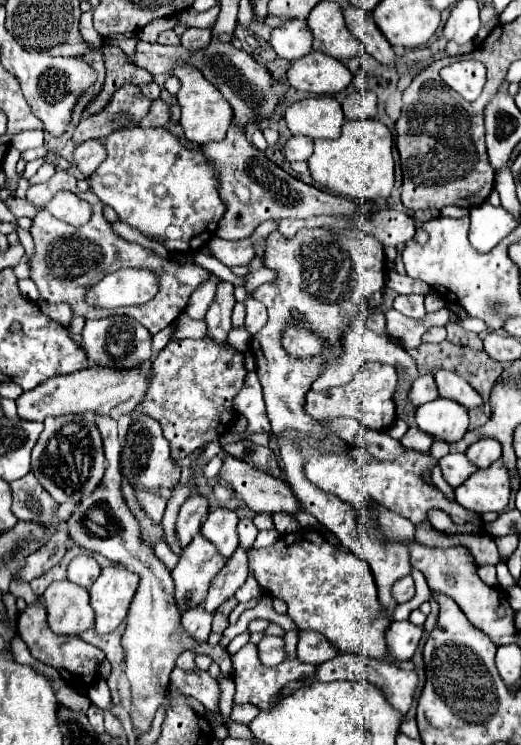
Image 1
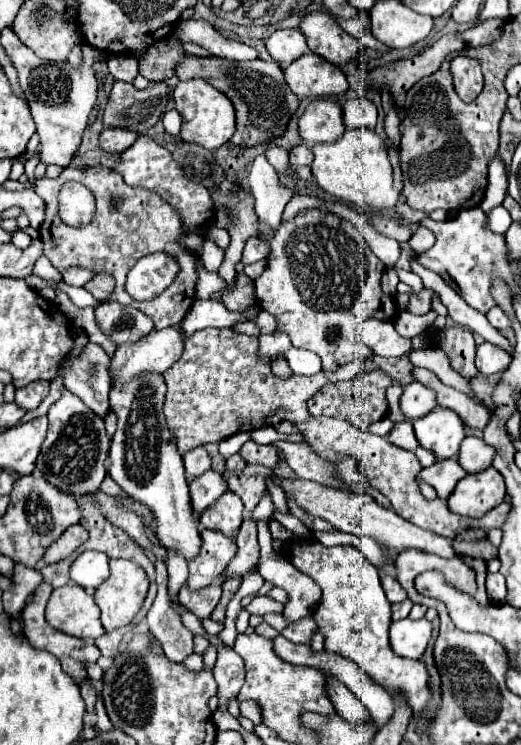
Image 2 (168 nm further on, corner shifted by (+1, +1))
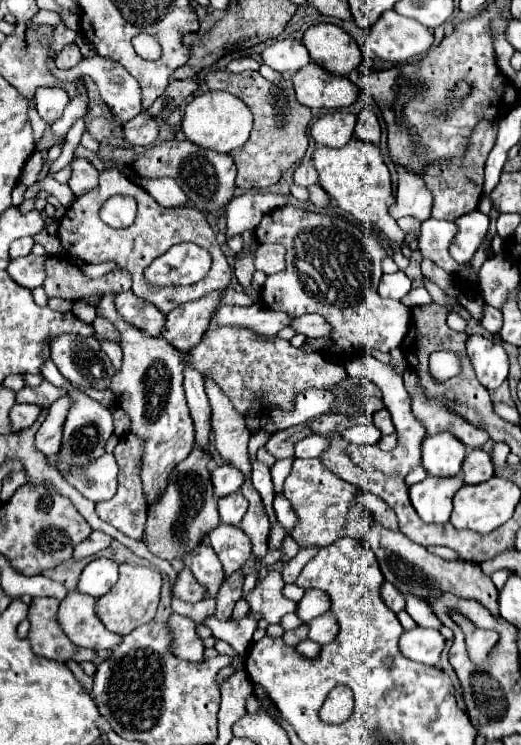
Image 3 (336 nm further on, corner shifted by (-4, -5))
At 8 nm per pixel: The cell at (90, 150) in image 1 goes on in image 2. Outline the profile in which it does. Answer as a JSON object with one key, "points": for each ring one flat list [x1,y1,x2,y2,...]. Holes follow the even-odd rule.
{"points":[[106,128,100,134,100,146,104,148,104,152,124,152,126,148,130,148,132,142,136,142,138,134,132,130,124,130,124,128]]}

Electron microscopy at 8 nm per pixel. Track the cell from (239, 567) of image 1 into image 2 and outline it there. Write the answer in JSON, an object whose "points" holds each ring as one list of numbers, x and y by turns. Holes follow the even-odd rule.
{"points":[[248,516,242,520,240,532,236,534,236,542,238,542,238,552,236,558,232,558,232,562,226,568,224,580,226,578,234,578,234,576,244,576,260,558,260,546,256,540,256,522]]}

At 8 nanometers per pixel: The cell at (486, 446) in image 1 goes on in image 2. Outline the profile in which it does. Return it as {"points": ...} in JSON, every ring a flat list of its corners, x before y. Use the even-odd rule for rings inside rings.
{"points":[[468,436,462,440,458,462,468,474,476,474,490,468,492,460,494,460,494,448,488,446,482,438]]}

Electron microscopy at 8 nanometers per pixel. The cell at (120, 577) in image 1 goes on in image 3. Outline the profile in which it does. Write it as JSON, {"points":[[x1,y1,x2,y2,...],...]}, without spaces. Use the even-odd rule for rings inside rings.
{"points":[[121,564,119,566,119,580,117,584,97,600,97,616,105,624,107,630,125,636,131,630,135,630,141,624,147,624,153,620,157,604,159,604,159,590,161,590,163,578,157,570,145,568,145,566,131,566]]}

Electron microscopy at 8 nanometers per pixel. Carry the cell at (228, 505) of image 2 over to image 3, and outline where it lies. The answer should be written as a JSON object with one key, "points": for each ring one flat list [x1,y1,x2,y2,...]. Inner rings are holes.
{"points":[[237,492,231,496,225,496,219,500,219,518,223,524,231,524,231,526,239,526,241,518,247,512,247,500]]}

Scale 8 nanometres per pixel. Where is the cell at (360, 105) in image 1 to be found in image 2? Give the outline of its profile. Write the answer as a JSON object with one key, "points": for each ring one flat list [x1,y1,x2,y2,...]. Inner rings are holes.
{"points":[[368,98,348,100,344,104,344,124,346,128,366,128,374,130,376,126,376,106]]}

